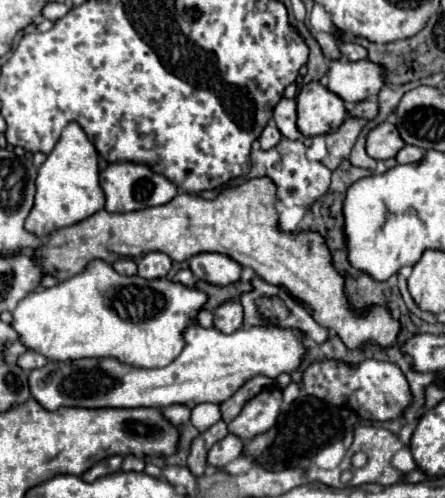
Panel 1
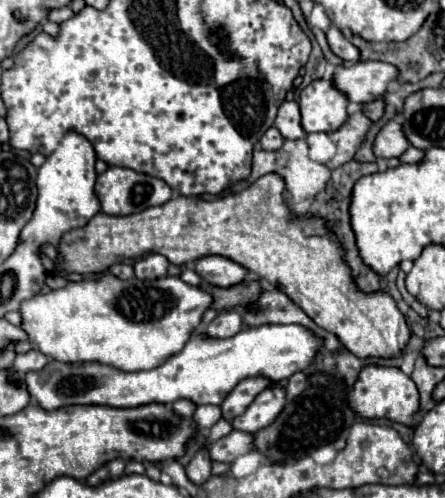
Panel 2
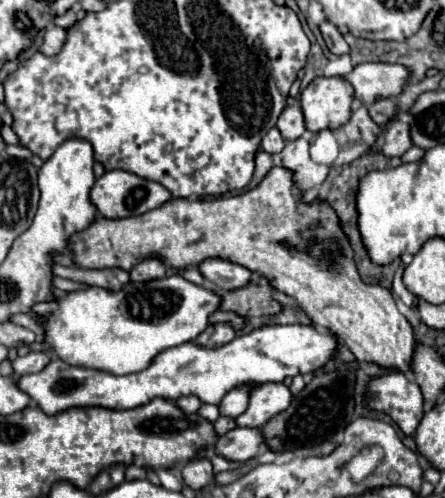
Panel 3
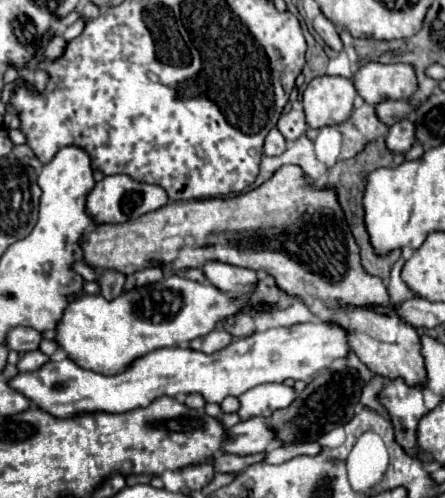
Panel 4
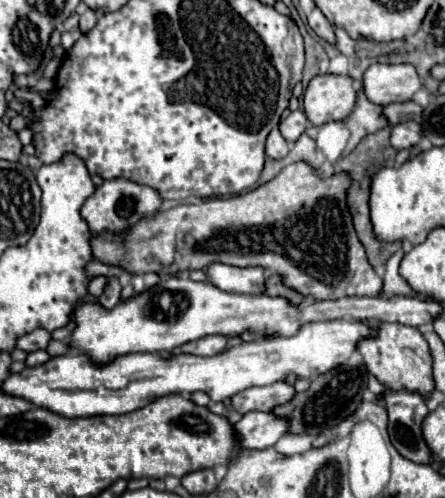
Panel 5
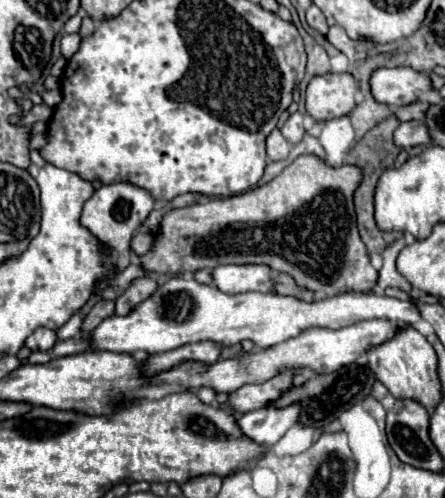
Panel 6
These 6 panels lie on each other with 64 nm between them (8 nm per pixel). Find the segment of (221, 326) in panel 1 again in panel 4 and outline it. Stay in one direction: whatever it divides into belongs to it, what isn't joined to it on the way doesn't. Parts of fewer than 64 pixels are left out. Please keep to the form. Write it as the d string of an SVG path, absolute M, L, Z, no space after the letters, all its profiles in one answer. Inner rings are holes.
M216 328L208 336L202 336L202 338L192 340L190 342L190 348L192 350L198 350L198 352L204 352L204 354L214 354L214 352L226 348L230 342L232 342L232 336L226 330Z

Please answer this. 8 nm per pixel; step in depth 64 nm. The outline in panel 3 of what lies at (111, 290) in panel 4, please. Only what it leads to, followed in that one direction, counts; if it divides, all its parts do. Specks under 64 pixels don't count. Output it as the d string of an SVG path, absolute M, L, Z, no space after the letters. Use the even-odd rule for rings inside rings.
M54 264L54 272L60 278L70 278L76 282L86 282L100 286L104 290L118 292L128 282L128 272L120 268L106 268L106 270L84 270L84 268L66 268L62 264Z

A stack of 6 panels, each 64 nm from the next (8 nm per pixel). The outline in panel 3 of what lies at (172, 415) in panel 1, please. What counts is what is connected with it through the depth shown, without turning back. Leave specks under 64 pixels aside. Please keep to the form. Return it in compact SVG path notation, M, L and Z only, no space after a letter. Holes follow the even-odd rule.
M184 396L184 398L180 398L180 400L176 400L176 404L184 410L184 412L198 412L200 410L200 406L202 406L202 402L196 398L196 396Z

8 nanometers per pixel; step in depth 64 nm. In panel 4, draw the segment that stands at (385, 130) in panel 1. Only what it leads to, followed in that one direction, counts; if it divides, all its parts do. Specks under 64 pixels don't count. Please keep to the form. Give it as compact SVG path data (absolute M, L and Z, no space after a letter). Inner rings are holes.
M402 120L402 122L396 122L394 126L390 126L388 136L386 136L386 146L392 152L404 154L406 150L412 148L414 142L416 142L416 130L410 120Z

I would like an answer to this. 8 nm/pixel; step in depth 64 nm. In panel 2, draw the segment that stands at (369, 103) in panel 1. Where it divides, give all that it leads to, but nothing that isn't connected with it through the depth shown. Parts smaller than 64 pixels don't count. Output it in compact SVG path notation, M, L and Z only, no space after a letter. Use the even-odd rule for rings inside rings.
M384 98L374 100L374 102L362 106L362 112L364 112L372 122L378 122L378 120L384 116L384 110L386 110L386 102L384 102Z

